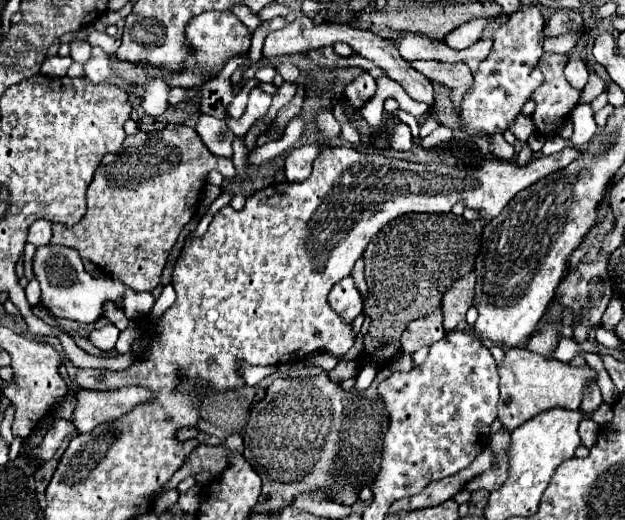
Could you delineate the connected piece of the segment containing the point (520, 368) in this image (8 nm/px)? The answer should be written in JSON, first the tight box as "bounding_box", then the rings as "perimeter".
{"bounding_box":[499,348,597,430],"perimeter":[[[509,348],[505,360],[499,366],[501,376],[501,398],[499,398],[499,420],[505,430],[515,430],[525,420],[533,418],[535,412],[549,408],[569,408],[577,410],[583,400],[583,392],[589,384],[597,380],[597,372],[589,366],[575,368],[571,364],[561,364],[557,360],[547,360],[541,354],[529,352],[525,348]]]}

